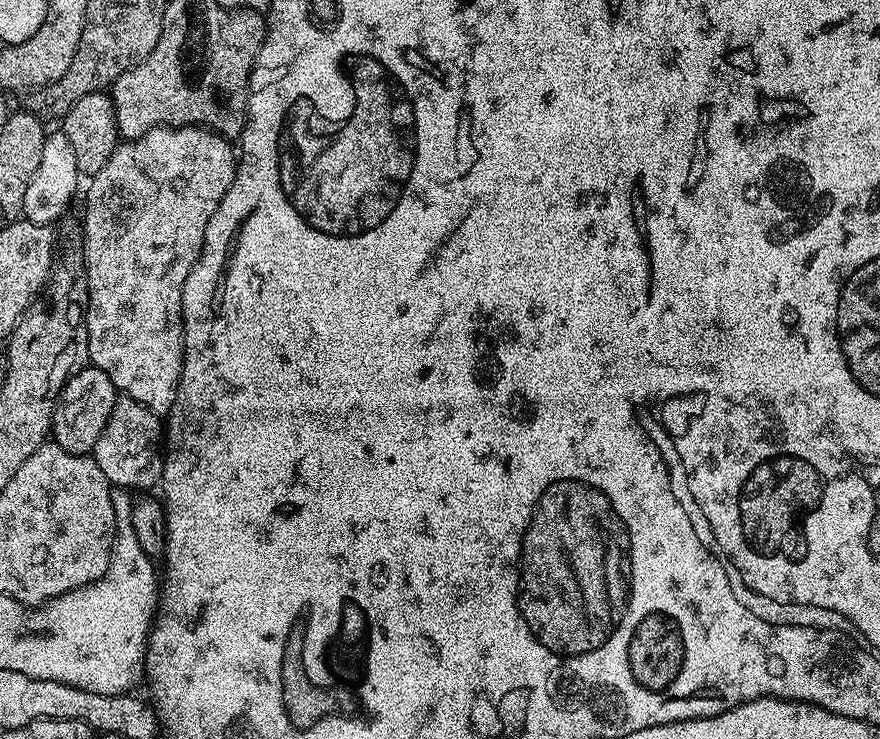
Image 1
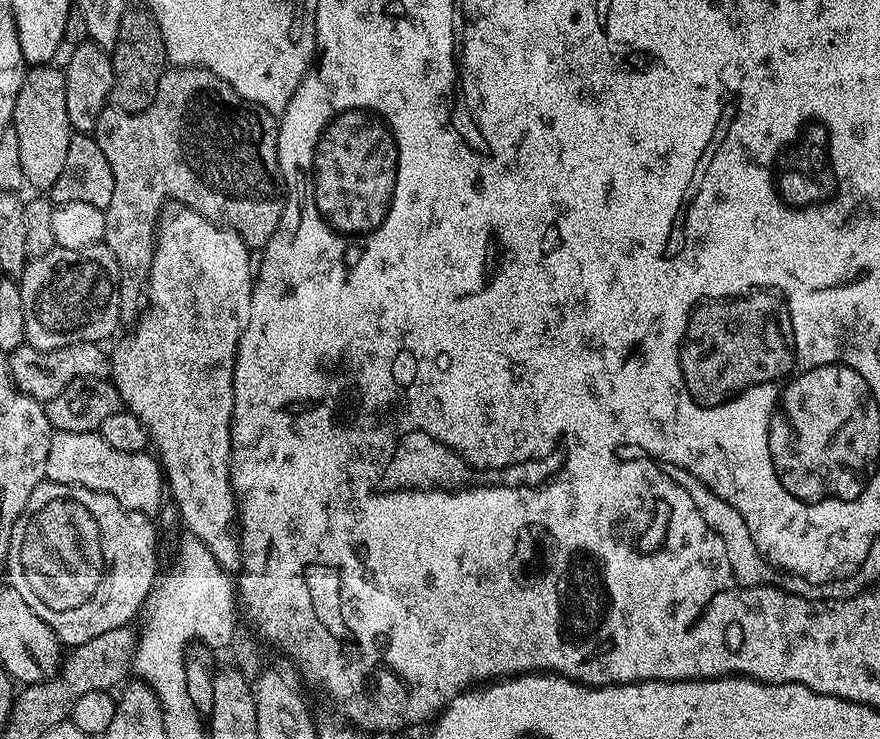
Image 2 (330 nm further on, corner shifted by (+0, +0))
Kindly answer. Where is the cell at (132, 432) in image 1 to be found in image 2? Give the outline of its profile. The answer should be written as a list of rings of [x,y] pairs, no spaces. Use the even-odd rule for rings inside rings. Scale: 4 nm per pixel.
[[[53,431],[44,475],[59,484],[73,484],[110,494],[130,512],[153,514],[166,500],[166,481],[159,459],[147,451],[114,450],[99,432]]]

